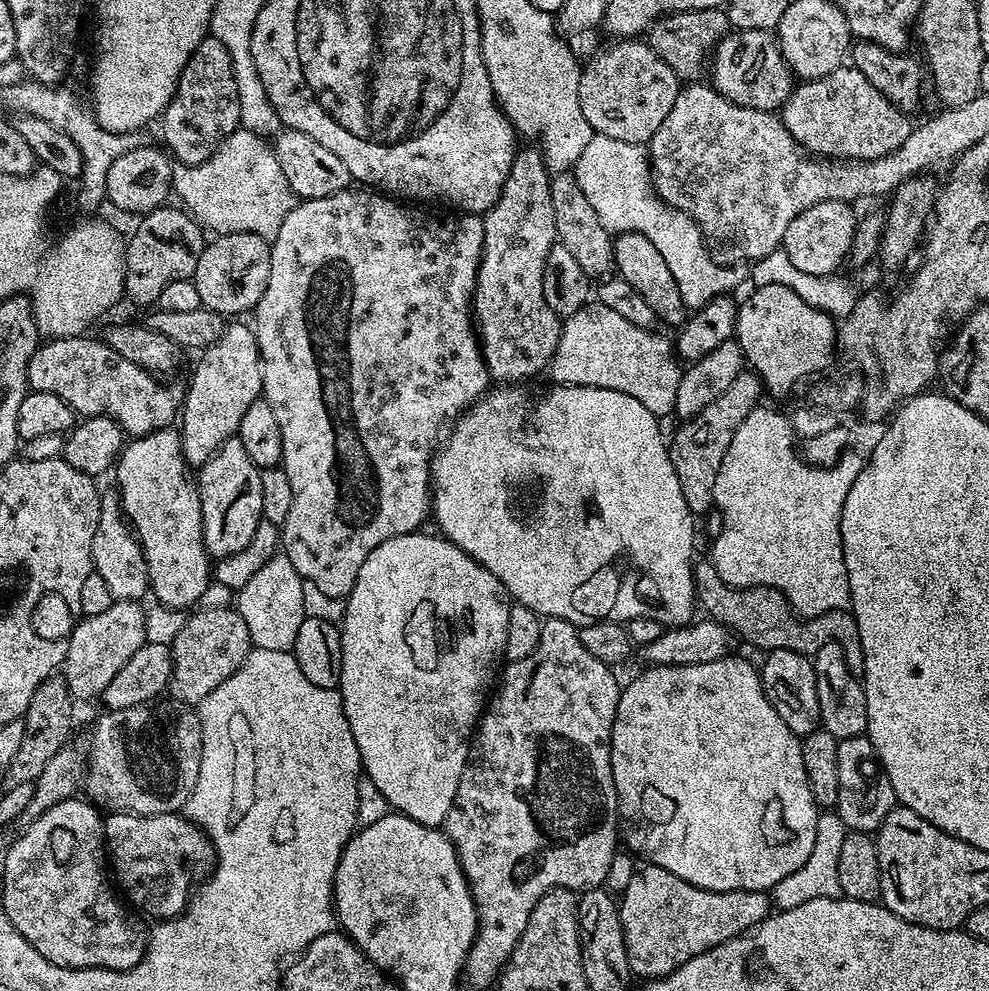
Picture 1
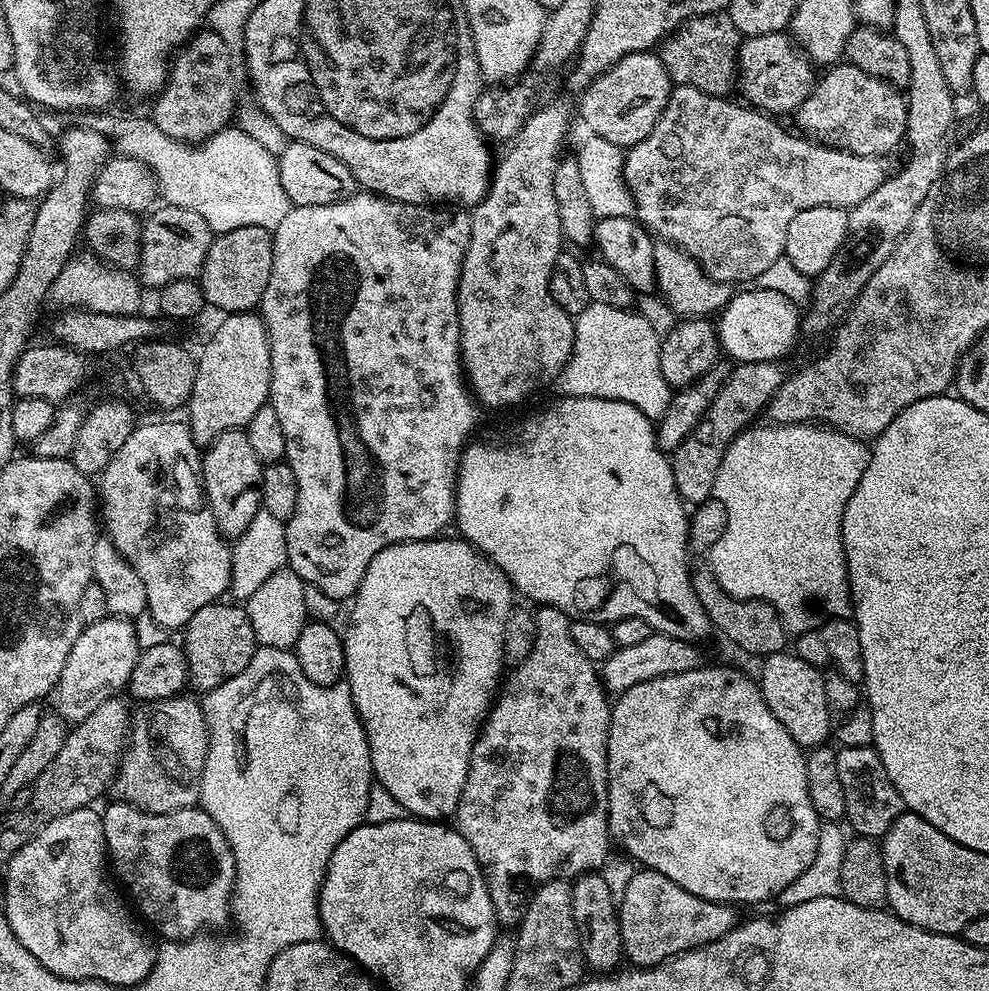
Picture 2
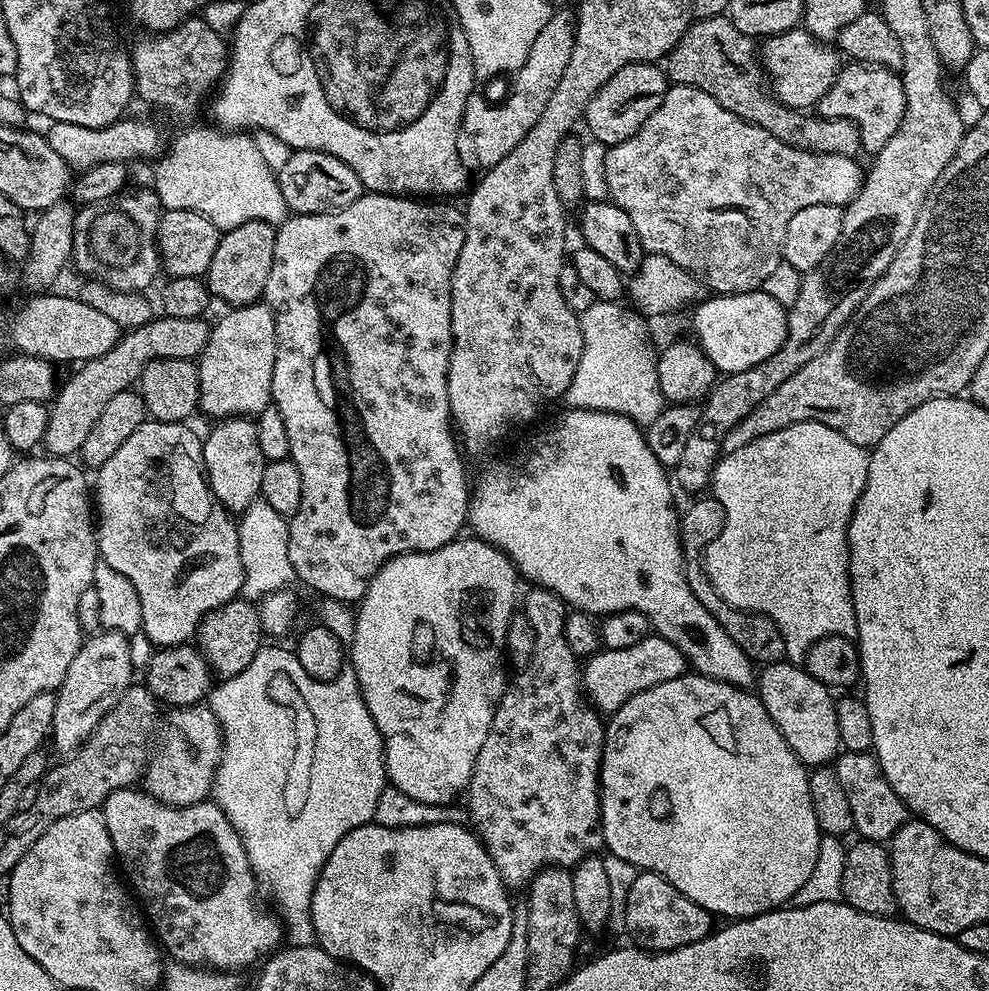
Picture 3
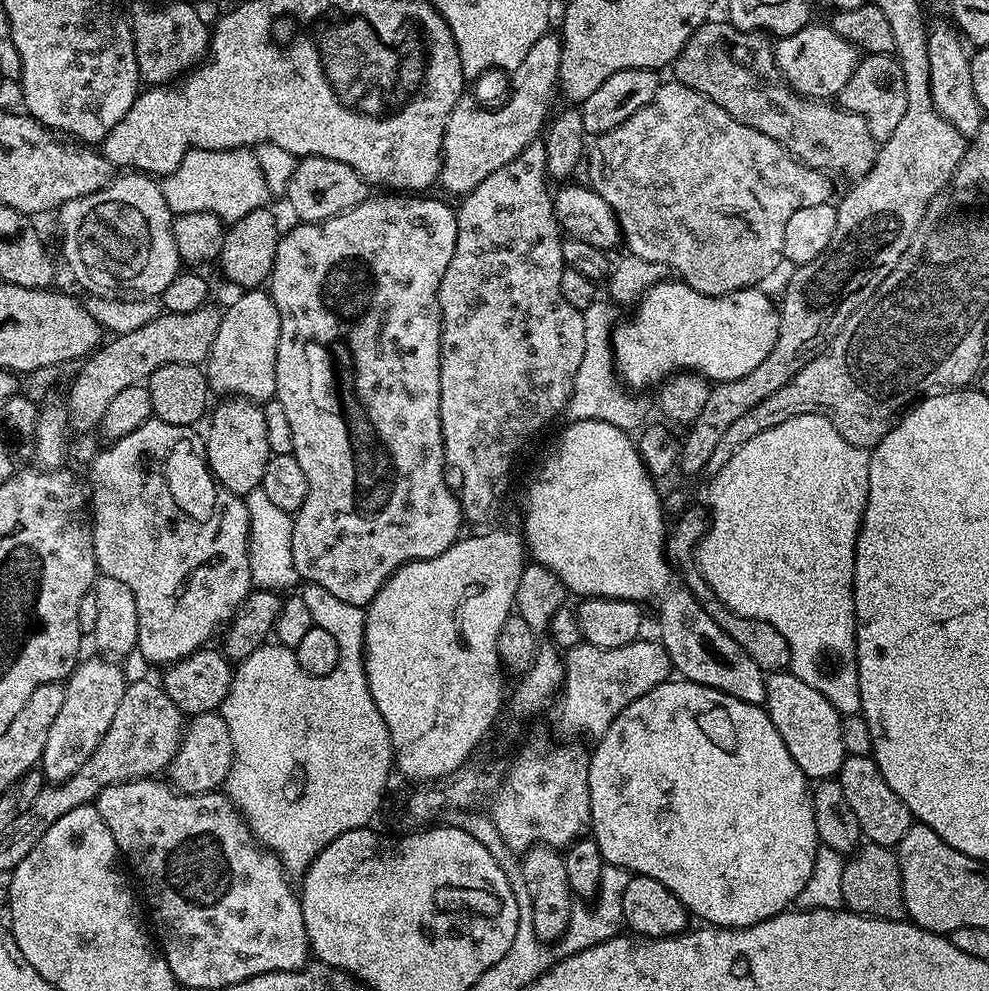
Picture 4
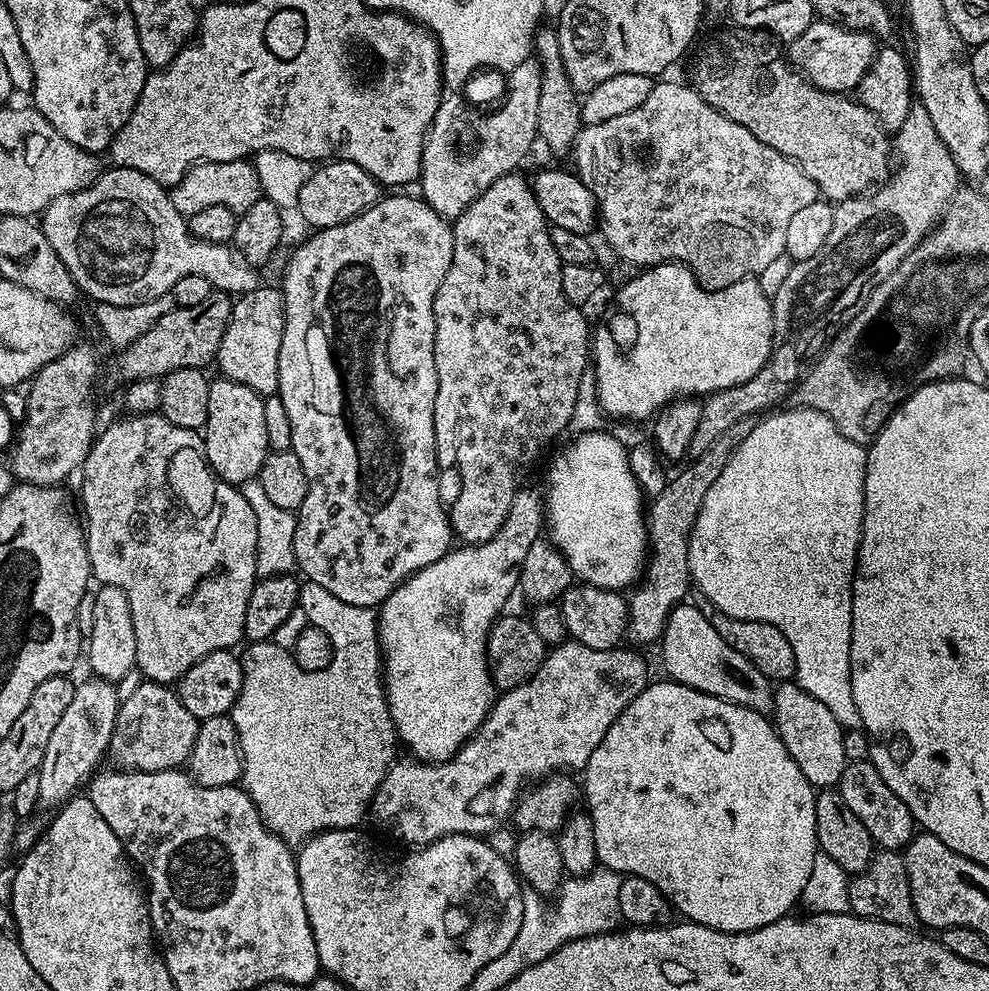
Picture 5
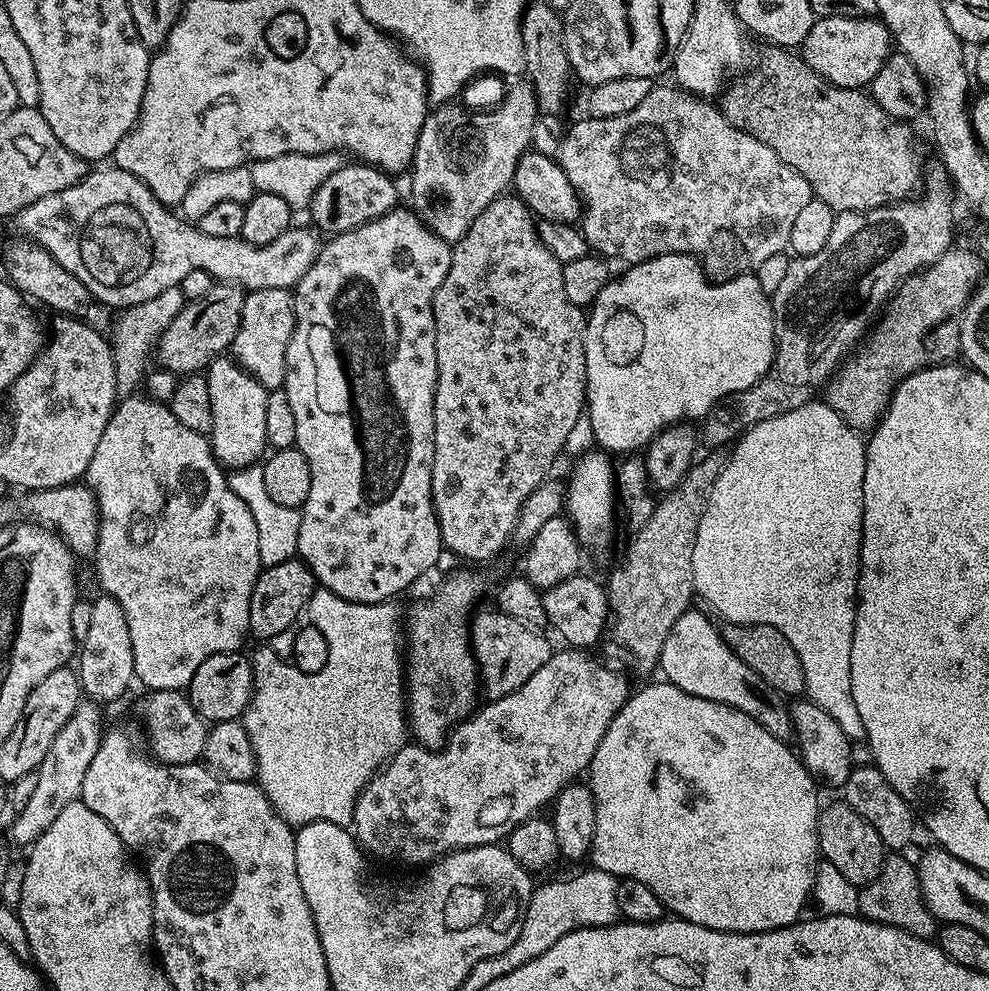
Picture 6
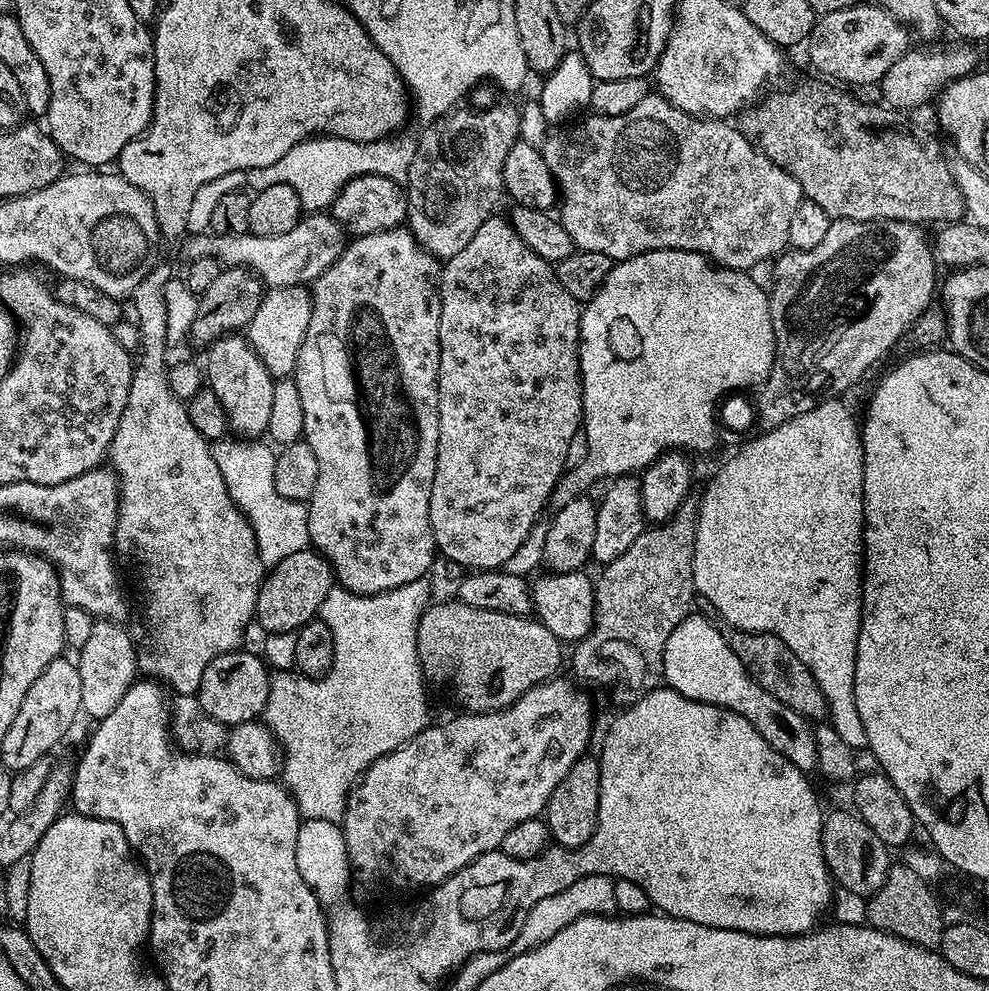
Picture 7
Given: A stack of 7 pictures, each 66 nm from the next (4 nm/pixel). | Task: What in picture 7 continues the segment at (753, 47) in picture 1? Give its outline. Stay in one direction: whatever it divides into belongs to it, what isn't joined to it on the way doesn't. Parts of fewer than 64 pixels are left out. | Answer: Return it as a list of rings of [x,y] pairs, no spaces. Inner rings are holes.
[[[858,2],[846,10],[834,10],[817,19],[806,41],[808,60],[824,78],[841,80],[836,81],[841,85],[876,86],[886,70],[890,70],[890,66],[894,66],[894,62],[898,62],[898,58],[902,58],[910,50],[908,36],[910,37],[908,25],[901,24],[898,18],[894,18],[894,14],[878,7],[875,2]]]

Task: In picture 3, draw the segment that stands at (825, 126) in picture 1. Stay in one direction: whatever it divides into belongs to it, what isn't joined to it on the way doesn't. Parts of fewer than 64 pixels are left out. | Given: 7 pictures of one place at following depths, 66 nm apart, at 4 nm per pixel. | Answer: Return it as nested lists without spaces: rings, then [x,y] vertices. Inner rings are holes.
[[[848,62],[841,67],[838,78],[819,102],[818,112],[826,120],[850,120],[860,132],[860,147],[875,154],[894,138],[894,130],[902,122],[906,110],[906,94],[902,90],[900,73],[877,64]]]

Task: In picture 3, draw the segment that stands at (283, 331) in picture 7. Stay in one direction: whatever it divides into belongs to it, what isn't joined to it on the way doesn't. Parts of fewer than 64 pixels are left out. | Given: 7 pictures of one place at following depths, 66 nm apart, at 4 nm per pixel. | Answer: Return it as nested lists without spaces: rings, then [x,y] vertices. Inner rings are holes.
[[[257,302],[254,304],[242,304],[232,306],[227,309],[228,313],[221,318],[217,324],[211,325],[208,333],[208,341],[204,347],[204,351],[198,357],[198,367],[200,369],[200,407],[201,413],[205,412],[208,416],[216,416],[212,418],[227,418],[230,416],[242,416],[245,418],[255,418],[260,415],[262,410],[266,410],[272,404],[272,379],[274,378],[274,358],[276,357],[276,313],[271,312],[267,304]]]

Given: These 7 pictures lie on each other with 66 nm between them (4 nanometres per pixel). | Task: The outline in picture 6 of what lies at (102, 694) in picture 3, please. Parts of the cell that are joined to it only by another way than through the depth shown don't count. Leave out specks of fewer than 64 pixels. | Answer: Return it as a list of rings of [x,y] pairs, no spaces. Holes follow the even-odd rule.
[[[82,702],[74,710],[66,726],[58,730],[58,738],[54,738],[46,758],[36,772],[38,783],[34,785],[30,799],[26,801],[26,806],[18,809],[16,817],[11,817],[12,829],[6,836],[13,845],[35,844],[36,839],[46,830],[46,826],[50,826],[50,822],[54,822],[54,818],[58,818],[58,814],[62,814],[62,810],[70,806],[70,802],[80,799],[82,778],[86,778],[86,769],[94,759],[94,754],[98,752],[100,738],[106,731],[106,725],[100,718],[102,719],[102,708],[99,703]]]

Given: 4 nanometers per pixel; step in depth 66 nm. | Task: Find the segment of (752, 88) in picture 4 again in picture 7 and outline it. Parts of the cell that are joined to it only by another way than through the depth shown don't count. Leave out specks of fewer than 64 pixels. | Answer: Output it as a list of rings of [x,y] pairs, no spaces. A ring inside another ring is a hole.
[[[824,82],[820,84],[804,84],[801,88],[788,88],[785,92],[776,92],[765,95],[759,102],[747,107],[738,116],[738,127],[740,133],[756,147],[759,152],[766,154],[766,158],[770,158],[770,162],[774,162],[782,170],[786,170],[786,174],[790,174],[798,182],[798,186],[804,192],[805,197],[814,202],[818,202],[818,206],[822,206],[822,210],[826,210],[826,214],[833,220],[857,220],[858,222],[870,222],[871,220],[901,220],[902,222],[910,222],[911,224],[919,224],[921,226],[931,226],[951,224],[960,222],[965,219],[966,209],[964,206],[964,198],[956,185],[956,179],[952,173],[952,164],[944,161],[944,152],[940,149],[940,144],[936,141],[935,136],[928,132],[923,136],[920,132],[915,132],[908,124],[900,121],[901,113],[887,106],[879,106],[880,108],[871,108],[868,104],[863,104],[860,100],[855,100],[851,96],[851,91],[841,90],[839,87],[833,86],[831,83]]]

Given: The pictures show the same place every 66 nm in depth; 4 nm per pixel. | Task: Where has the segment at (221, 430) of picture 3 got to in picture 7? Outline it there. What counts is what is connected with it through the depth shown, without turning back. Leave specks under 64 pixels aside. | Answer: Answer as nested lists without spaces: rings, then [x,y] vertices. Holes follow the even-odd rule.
[[[233,334],[218,338],[214,343],[207,345],[208,368],[206,364],[206,384],[214,390],[218,402],[222,404],[222,410],[228,419],[228,427],[237,437],[260,438],[268,431],[270,422],[270,409],[274,399],[274,386],[276,380],[266,370],[266,366],[258,358],[258,354],[248,345],[243,335]]]

